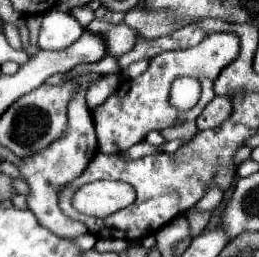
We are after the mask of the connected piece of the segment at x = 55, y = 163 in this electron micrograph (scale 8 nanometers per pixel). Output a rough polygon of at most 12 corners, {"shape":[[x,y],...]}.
{"shape":[[100,74],[74,78],[68,128],[16,164],[30,186],[28,208],[54,234],[76,238],[84,224],[56,194],[98,152],[86,90]]}

